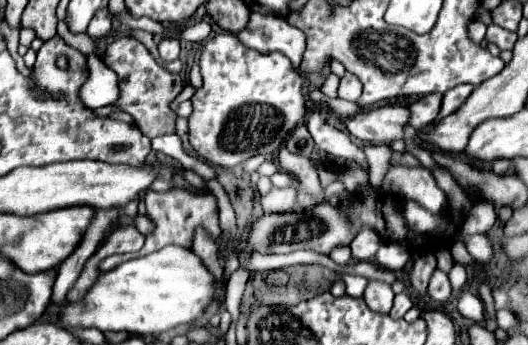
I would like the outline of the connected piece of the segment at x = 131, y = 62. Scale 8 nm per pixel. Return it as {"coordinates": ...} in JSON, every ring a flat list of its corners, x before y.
{"coordinates":[[118,38,106,48,104,64,112,68,118,74,120,82,120,100,116,106,120,106,124,112,132,114,138,128,144,132,144,136,154,138,162,134,174,134,176,132,176,118,178,114,170,108,174,98,182,92,182,78,178,74,166,72,154,56,138,42,136,38]]}

